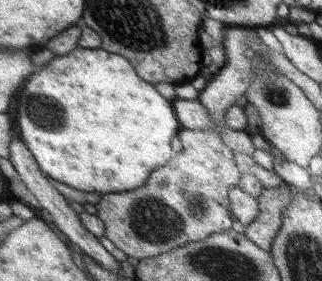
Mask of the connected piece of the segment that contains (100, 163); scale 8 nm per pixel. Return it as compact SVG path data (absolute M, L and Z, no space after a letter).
M78 47L66 57L50 61L44 69L38 68L19 97L16 124L20 139L34 153L44 173L70 187L101 195L129 192L146 185L152 171L168 165L176 156L173 139L179 135L182 125L175 107L154 85L138 77L134 65L122 55Z

